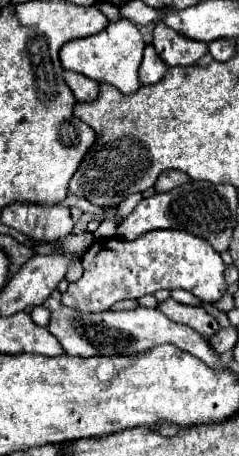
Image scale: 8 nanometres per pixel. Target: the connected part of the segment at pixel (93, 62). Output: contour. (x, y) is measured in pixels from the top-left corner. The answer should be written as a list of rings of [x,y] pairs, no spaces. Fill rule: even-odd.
[[[120,18],[120,20],[110,20],[102,32],[98,32],[90,38],[78,38],[78,40],[64,44],[60,50],[60,62],[66,70],[80,72],[92,80],[112,84],[124,94],[132,94],[134,90],[140,88],[138,68],[142,62],[144,46],[146,44],[144,44],[138,28],[130,20]]]

